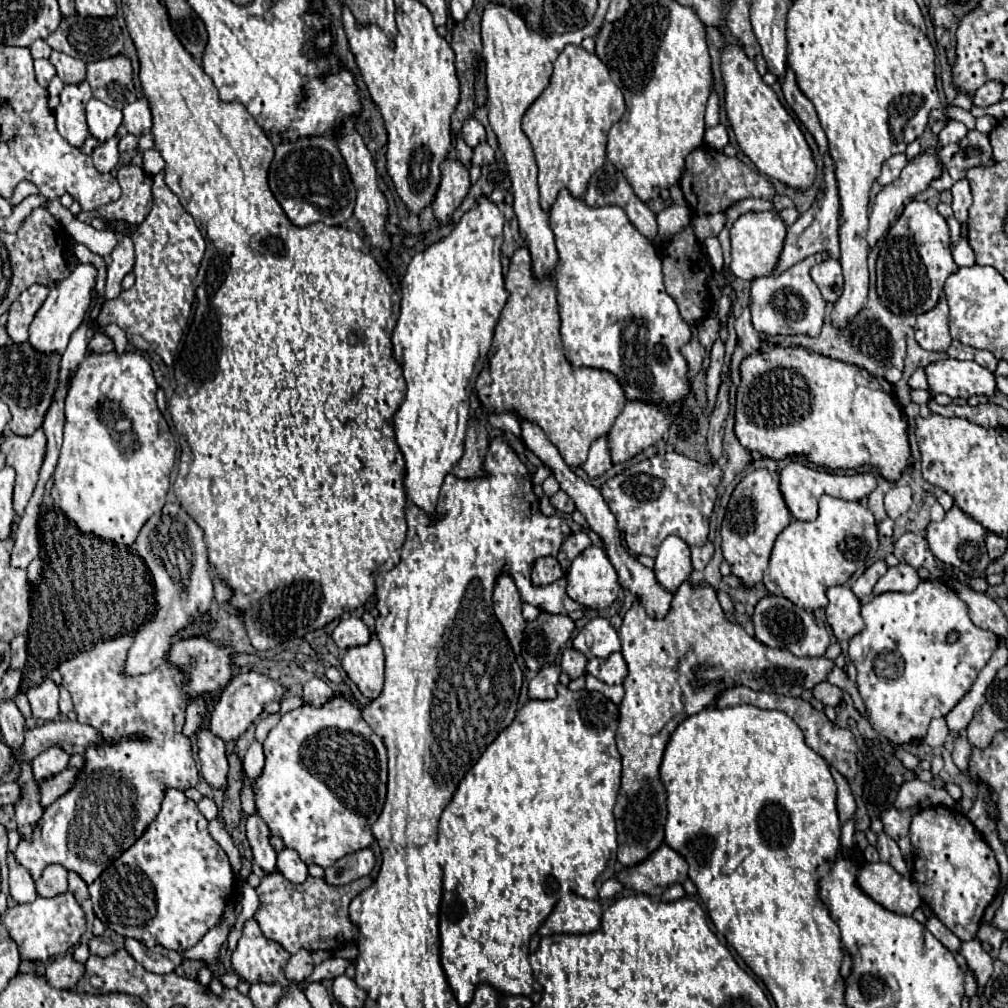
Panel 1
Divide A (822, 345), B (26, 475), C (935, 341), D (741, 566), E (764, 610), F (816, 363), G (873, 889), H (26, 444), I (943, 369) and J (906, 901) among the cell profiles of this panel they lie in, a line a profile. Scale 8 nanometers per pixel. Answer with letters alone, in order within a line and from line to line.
A
B H
C
D
E
F
G J
I

